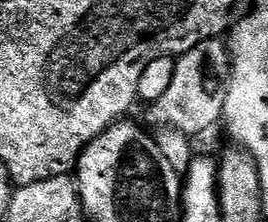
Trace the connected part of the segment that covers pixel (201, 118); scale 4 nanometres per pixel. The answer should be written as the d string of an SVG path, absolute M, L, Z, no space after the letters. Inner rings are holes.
M221 38L209 39L188 49L188 53L177 56L176 60L172 85L169 85L159 100L149 104L150 119L159 123L159 128L197 137L204 134L209 127L219 126L228 80L232 75L232 67L228 62L228 47Z

